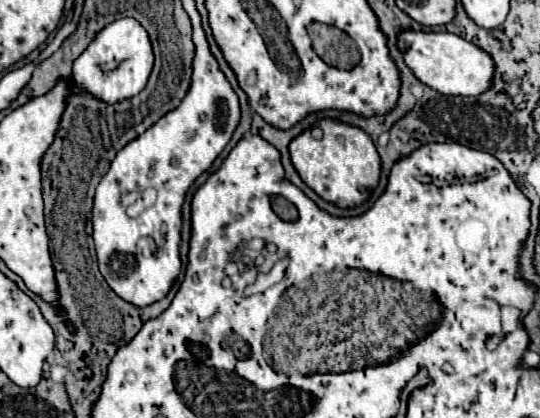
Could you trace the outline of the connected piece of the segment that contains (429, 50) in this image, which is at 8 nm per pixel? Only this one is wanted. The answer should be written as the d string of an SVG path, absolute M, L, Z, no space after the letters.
M400 30L398 32L398 50L404 54L406 66L414 72L414 76L438 90L446 96L478 96L490 88L494 62L492 58L480 50L478 46L466 42L464 38L450 34L450 32L422 32L422 30Z

